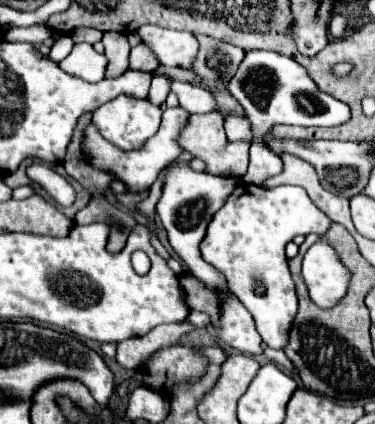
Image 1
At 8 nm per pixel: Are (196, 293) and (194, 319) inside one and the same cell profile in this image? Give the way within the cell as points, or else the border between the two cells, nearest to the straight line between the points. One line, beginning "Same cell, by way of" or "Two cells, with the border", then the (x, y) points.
Two cells, with the border (190, 309), (207, 313), (207, 315), (209, 315), (209, 317), (211, 318), (211, 324)

